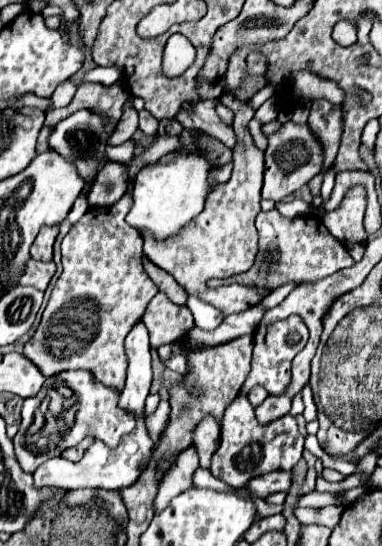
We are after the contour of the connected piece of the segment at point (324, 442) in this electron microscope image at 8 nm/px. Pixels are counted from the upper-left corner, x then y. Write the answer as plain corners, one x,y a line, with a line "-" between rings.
319,409
317,421
319,421
319,431
317,431
319,445
329,455
345,455
345,453
353,451
353,447
361,441
361,431
349,433
349,431
335,427
331,423
331,419
323,413
323,409

